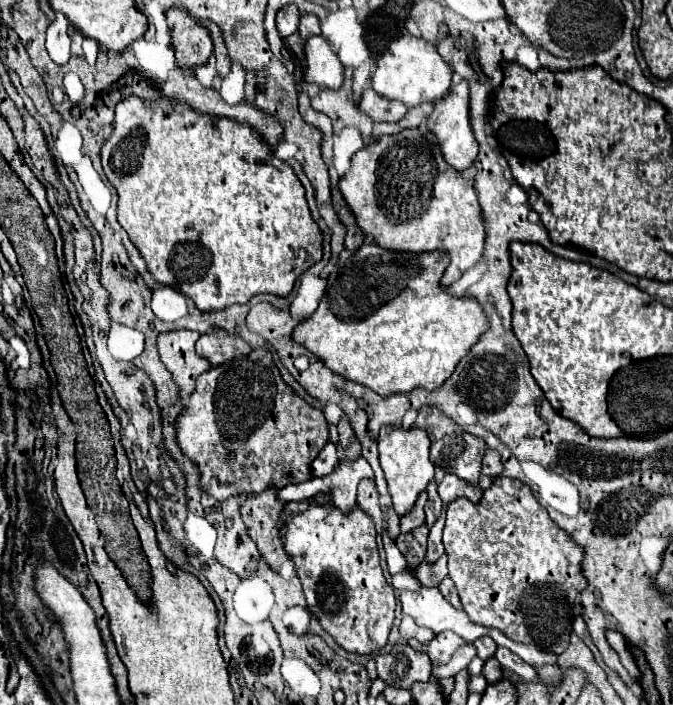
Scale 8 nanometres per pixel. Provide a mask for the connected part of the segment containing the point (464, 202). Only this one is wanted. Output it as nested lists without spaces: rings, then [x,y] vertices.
[[[404,128],[394,136],[380,136],[372,144],[364,146],[352,156],[352,164],[340,178],[340,190],[352,208],[358,226],[364,230],[366,238],[380,244],[382,248],[406,250],[406,252],[430,252],[448,250],[450,266],[444,272],[442,286],[448,288],[458,280],[470,266],[474,266],[484,252],[486,228],[482,208],[474,190],[474,180],[466,180],[462,172],[452,168],[440,150],[438,138],[430,130]]]

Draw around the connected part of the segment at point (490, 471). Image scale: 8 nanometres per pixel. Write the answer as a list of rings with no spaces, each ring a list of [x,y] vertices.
[[[486,450],[484,454],[484,460],[482,460],[482,474],[488,476],[488,478],[496,478],[502,474],[502,460],[500,460],[500,454],[496,450]]]

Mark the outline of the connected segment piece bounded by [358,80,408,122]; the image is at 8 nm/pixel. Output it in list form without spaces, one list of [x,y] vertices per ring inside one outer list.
[[[368,80],[364,88],[366,90],[362,94],[358,108],[362,114],[370,116],[374,122],[398,122],[406,114],[408,106],[404,106],[398,100],[388,100],[386,96],[380,96],[378,92],[374,92],[372,80]]]

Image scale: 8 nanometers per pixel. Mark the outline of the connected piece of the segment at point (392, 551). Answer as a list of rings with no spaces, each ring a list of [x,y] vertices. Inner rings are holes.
[[[384,536],[384,548],[386,548],[386,554],[388,554],[388,568],[390,568],[390,574],[396,574],[396,572],[408,568],[408,564],[406,564],[402,552],[398,550],[396,542],[390,542],[388,536]]]

